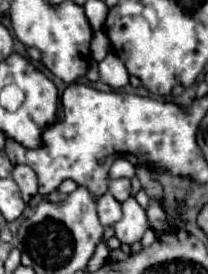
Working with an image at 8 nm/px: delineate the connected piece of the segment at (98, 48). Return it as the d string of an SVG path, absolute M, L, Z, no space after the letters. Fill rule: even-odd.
M94 32L94 40L92 40L92 58L96 62L104 60L104 56L110 52L110 40L104 32Z

